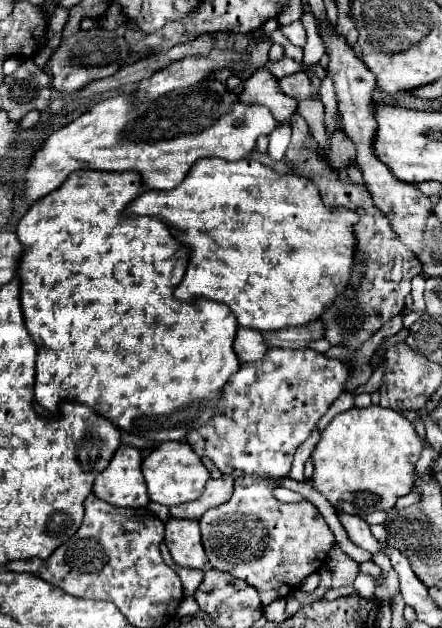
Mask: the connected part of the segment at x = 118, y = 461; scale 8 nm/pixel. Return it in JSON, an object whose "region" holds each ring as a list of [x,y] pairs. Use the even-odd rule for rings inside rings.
{"region":[[[121,447],[109,467],[101,471],[93,483],[93,493],[121,509],[147,507],[147,493],[141,475],[141,455],[135,447]]]}

